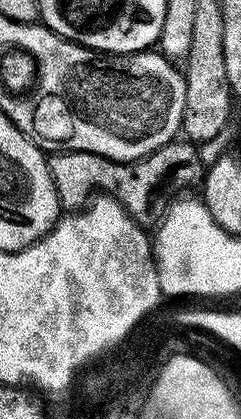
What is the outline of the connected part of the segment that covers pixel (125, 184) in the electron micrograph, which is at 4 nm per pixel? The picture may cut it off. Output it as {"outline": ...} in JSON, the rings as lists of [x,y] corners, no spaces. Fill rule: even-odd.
{"outline":[[[173,142],[162,146],[157,152],[151,152],[144,159],[133,160],[130,164],[111,160],[93,152],[53,151],[48,156],[48,169],[50,178],[54,178],[54,190],[58,194],[61,209],[68,214],[83,209],[93,195],[92,187],[96,187],[100,188],[96,190],[114,194],[126,211],[140,214],[144,208],[144,200],[158,195],[160,188],[171,182],[172,171],[182,178],[192,178],[196,181],[201,179],[202,168],[194,162],[197,147],[190,142],[180,143]]]}

